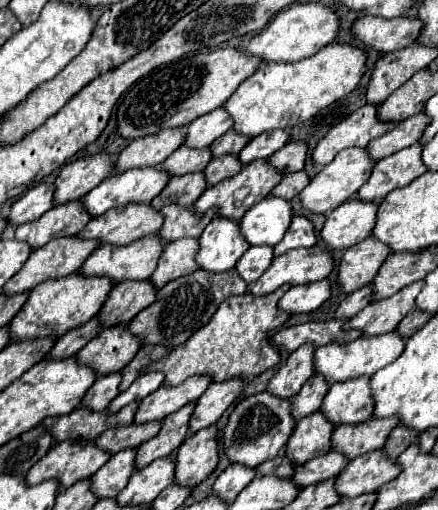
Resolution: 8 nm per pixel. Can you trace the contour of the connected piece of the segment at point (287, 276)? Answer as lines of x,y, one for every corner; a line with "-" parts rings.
325,247
293,249
273,259
271,267
251,285
251,293
267,295
281,285
303,285
325,279
333,271
333,255

